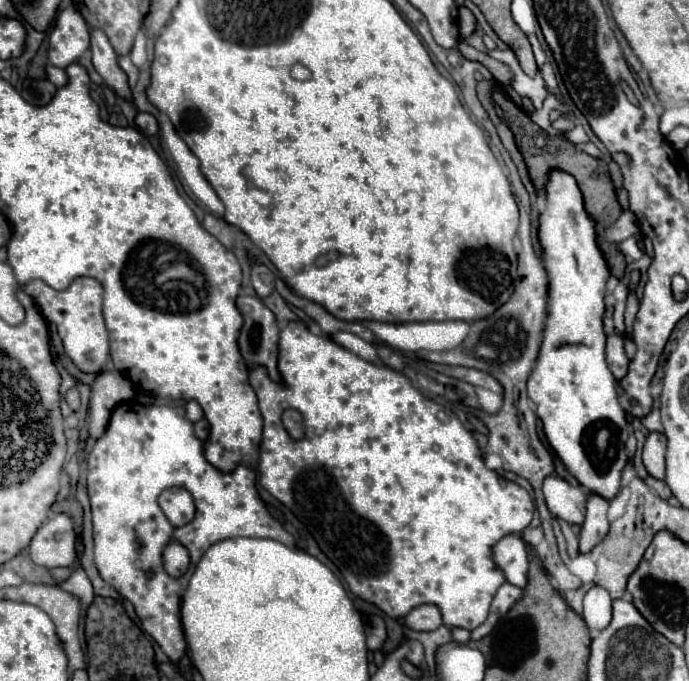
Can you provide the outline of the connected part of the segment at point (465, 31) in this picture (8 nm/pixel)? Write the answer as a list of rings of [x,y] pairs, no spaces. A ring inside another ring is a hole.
[[[460,7],[460,35],[468,37],[474,31],[474,27],[476,27],[474,15],[466,7]]]

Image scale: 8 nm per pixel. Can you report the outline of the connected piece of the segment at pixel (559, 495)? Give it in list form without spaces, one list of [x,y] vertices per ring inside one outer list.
[[[550,475],[544,479],[544,497],[552,515],[568,523],[582,523],[586,513],[586,495],[580,487],[564,481],[562,477]]]

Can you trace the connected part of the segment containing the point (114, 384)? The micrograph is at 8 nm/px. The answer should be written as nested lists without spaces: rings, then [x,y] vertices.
[[[102,371],[92,385],[92,399],[90,399],[90,421],[88,433],[92,439],[98,439],[108,425],[108,419],[114,407],[128,397],[134,397],[132,383],[118,371]]]

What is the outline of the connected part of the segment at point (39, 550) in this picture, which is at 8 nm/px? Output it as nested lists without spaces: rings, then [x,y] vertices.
[[[64,513],[48,519],[34,535],[28,553],[36,565],[48,569],[74,565],[74,561],[78,559],[78,551],[72,519]]]

